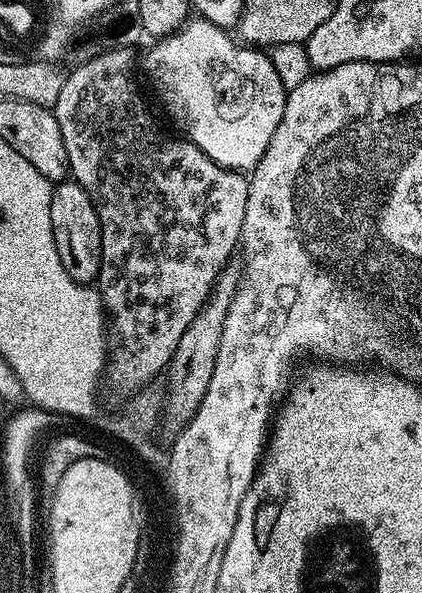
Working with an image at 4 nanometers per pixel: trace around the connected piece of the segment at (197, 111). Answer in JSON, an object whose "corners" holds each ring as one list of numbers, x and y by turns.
{"corners":[[187,18,170,35,150,43,146,56,143,59,141,56,140,71,142,67,167,117,182,130,179,132,185,138,222,167,246,173,264,157,264,149,268,149,268,141,272,141,272,133,276,133,276,125,280,125,280,117,284,117,288,89,280,81,280,73,276,73,276,65,265,50,250,45,237,47,230,40,230,34,229,30,217,27,207,19]]}

